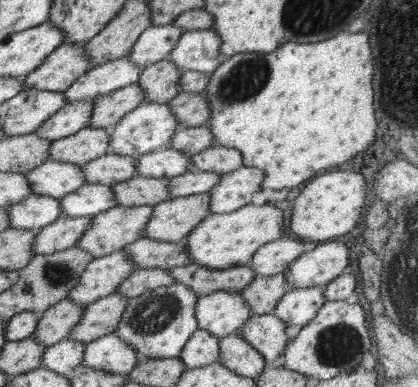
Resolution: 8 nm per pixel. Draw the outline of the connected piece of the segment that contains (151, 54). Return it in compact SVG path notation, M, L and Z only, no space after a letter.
M172 24L150 26L134 43L129 53L131 62L143 69L143 67L148 67L157 61L165 59L184 32L184 30L176 28Z

